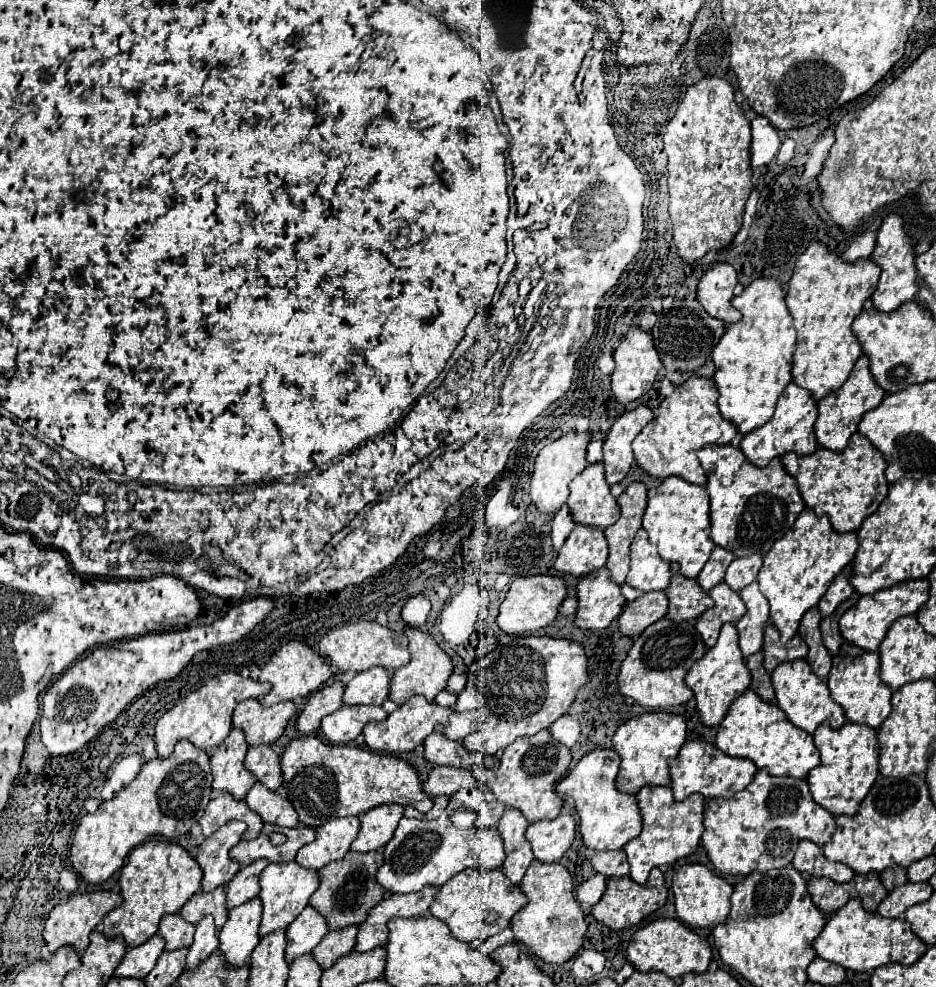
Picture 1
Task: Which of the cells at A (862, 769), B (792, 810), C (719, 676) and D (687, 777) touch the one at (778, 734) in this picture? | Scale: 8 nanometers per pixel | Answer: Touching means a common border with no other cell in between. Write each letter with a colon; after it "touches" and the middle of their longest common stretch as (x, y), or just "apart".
A: touches (819, 755)
B: touches (780, 776)
C: touches (731, 704)
D: touches (736, 756)

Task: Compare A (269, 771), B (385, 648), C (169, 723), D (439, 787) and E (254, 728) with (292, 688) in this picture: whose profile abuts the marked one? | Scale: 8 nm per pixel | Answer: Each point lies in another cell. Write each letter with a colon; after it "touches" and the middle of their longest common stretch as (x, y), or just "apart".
A: apart
B: touches (325, 656)
C: touches (267, 683)
D: apart
E: touches (274, 704)

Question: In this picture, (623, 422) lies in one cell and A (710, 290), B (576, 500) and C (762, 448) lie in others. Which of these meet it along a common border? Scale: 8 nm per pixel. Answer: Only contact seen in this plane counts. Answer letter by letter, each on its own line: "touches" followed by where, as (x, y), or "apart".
A: apart
B: touches (604, 474)
C: apart

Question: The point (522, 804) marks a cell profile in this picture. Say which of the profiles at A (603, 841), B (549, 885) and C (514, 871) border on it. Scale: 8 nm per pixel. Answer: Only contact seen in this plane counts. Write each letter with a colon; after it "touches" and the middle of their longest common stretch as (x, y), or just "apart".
A: touches (556, 789)
B: apart
C: touches (520, 812)

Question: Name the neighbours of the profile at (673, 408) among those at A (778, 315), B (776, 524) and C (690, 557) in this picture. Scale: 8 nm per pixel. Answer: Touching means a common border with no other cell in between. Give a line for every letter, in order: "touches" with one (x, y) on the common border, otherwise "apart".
A: touches (719, 408)
B: touches (699, 460)
C: touches (683, 479)

